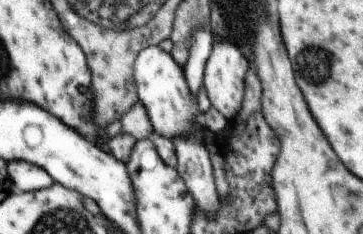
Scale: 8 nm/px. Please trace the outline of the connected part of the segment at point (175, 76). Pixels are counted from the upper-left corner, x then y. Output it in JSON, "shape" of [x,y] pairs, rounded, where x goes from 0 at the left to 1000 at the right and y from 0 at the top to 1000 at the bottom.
{"shape":[[[438,192],[410,197],[388,214],[383,244],[372,261],[366,321],[372,321],[375,385],[383,393],[383,436],[394,444],[405,479],[424,568],[477,598],[490,577],[510,577],[515,560],[523,560],[532,543],[543,543],[556,573],[559,603],[565,598],[562,560],[570,560],[570,547],[559,538],[556,517],[559,487],[565,483],[554,483],[545,470],[543,406],[532,415],[529,393],[518,385],[518,350],[507,333],[504,282],[488,274],[466,222],[441,205]]]}

